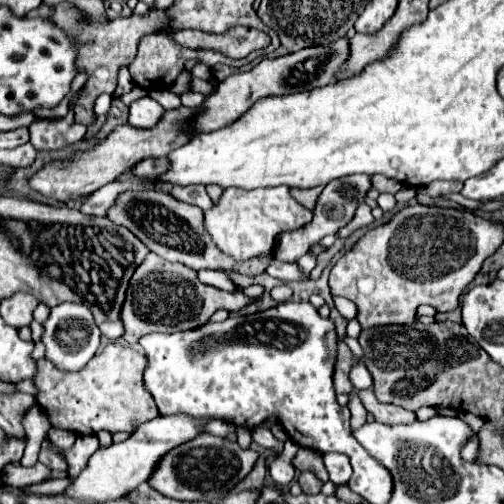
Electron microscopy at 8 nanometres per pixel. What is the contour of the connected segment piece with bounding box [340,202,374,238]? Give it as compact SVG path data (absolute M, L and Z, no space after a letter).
M362 202L362 204L358 206L358 210L356 210L356 214L354 214L352 222L340 230L340 236L342 236L342 238L346 238L352 230L356 230L356 228L360 228L360 226L368 226L372 220L374 220L374 218L372 218L370 206L368 206L366 202Z

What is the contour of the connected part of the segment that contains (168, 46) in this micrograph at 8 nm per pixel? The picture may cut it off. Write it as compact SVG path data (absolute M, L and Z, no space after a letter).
M154 34L142 38L138 54L128 70L136 86L144 90L166 90L184 70L186 60L196 56L198 50L184 48L166 34Z

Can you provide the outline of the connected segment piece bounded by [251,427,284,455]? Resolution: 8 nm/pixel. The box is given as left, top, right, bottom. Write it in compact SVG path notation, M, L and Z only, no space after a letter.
M256 427L252 430L251 435L255 443L264 448L271 449L276 455L282 452L284 443L275 438L270 429Z

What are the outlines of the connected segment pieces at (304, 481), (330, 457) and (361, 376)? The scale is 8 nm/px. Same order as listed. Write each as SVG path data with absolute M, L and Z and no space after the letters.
M302 472L298 478L298 484L302 486L304 494L318 494L322 488L322 482L312 472Z
M334 452L326 454L324 456L324 466L326 466L330 482L334 482L334 484L346 484L352 476L350 460L344 454L334 454Z
M358 362L358 364L354 366L354 370L350 372L350 380L352 380L354 386L358 386L360 390L372 386L372 376L370 376L368 368L364 366L364 362Z

